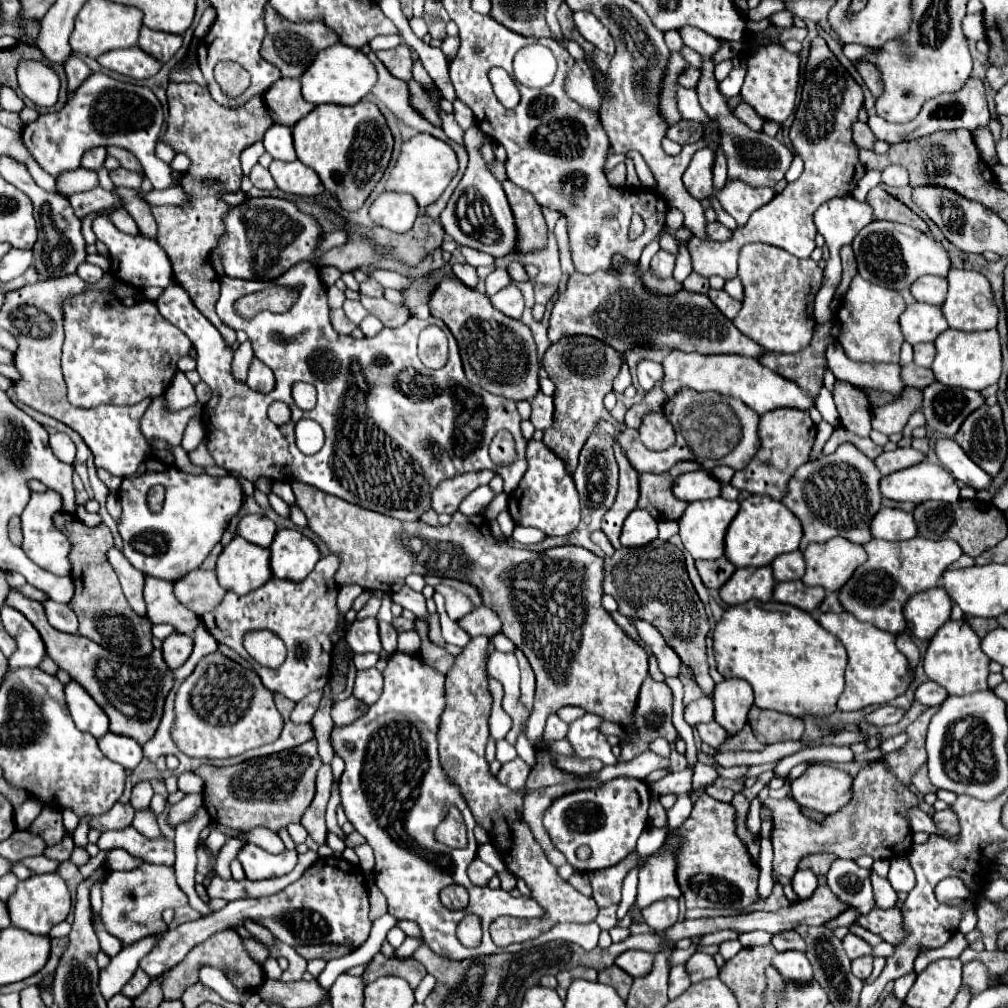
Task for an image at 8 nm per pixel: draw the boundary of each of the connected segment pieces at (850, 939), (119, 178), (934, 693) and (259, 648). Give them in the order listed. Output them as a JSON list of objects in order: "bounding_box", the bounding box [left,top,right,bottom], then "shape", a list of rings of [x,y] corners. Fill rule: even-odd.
[{"bounding_box":[843,932,869,960],"shape":[[[851,932],[843,938],[843,946],[845,946],[845,952],[847,952],[847,956],[849,956],[851,960],[869,954],[869,944],[867,944],[865,940],[861,940],[859,936],[851,934]]]},{"bounding_box":[109,168,141,190],"shape":[[[119,168],[119,170],[111,170],[109,172],[109,176],[111,176],[111,180],[113,180],[113,184],[115,186],[123,186],[123,188],[133,188],[133,190],[139,190],[139,186],[141,186],[141,174],[137,174],[137,172],[129,172],[129,170],[125,170],[125,168]]]},{"bounding_box":[915,682,947,706],"shape":[[[923,682],[917,690],[915,690],[915,700],[923,706],[941,706],[941,702],[945,702],[947,698],[947,690],[941,688],[937,682]]]},{"bounding_box":[243,630,287,668],"shape":[[[251,630],[243,638],[243,646],[253,660],[257,660],[261,666],[267,666],[267,668],[281,666],[281,662],[285,660],[285,654],[287,654],[281,638],[277,638],[277,634],[269,632],[269,630],[261,630],[261,632]]]}]

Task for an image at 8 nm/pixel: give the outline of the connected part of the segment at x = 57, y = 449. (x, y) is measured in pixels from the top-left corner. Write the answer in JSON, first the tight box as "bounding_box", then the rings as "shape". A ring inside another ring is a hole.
{"bounding_box":[49,432,75,464],"shape":[[[63,432],[53,434],[53,436],[49,438],[49,444],[51,444],[53,454],[55,454],[61,462],[73,464],[73,460],[75,460],[75,444],[73,444],[73,440],[71,440],[67,434],[63,434]]]}

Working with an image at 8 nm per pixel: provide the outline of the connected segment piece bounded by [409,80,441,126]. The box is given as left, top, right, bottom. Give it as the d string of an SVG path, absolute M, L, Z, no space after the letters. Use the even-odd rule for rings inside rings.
M409 80L409 90L411 90L411 104L413 104L413 108L417 108L423 114L423 118L433 122L435 126L441 126L439 106L435 106L431 102L429 94L425 92L425 88L421 84L417 84L415 80Z

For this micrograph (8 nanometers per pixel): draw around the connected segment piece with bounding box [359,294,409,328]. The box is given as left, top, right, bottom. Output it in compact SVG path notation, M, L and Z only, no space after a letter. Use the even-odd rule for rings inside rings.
M359 294L359 302L363 304L363 308L369 314L377 316L383 322L383 326L389 326L389 328L401 326L409 318L409 310L407 308L399 308L399 306L391 304L389 300L385 300L385 298L369 298L369 296Z

